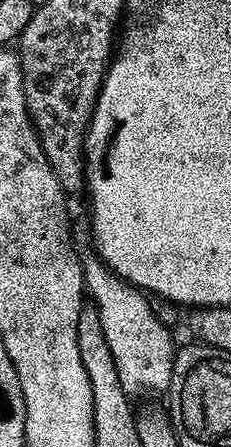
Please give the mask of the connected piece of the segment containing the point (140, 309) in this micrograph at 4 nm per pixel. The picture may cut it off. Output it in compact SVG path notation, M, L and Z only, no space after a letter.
M88 252L81 259L84 287L101 318L101 330L105 330L105 342L109 345L109 354L113 354L121 386L132 397L143 396L146 392L166 393L171 387L177 351L170 330L159 321L158 314L151 309L150 299L140 289L125 283L98 256Z

